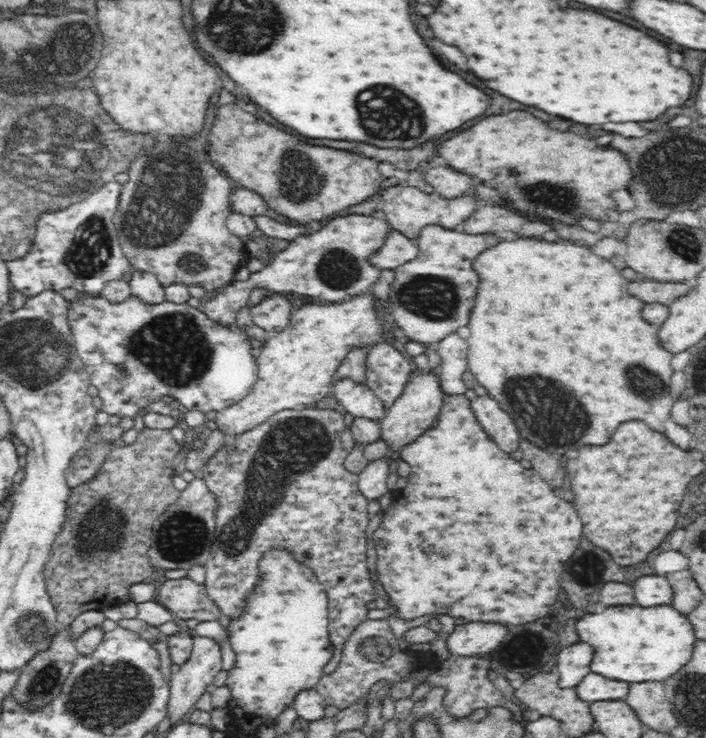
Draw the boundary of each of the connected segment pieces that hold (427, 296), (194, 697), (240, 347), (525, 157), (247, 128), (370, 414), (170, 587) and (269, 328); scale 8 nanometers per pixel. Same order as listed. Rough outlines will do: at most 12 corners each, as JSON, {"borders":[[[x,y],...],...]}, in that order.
{"borders":[[[440,225],[396,268],[394,322],[434,345],[469,326],[498,234]],[[194,637],[172,674],[170,720],[186,718],[222,672],[222,640]],[[72,304],[109,415],[250,394],[255,339],[188,304]],[[488,116],[438,144],[512,208],[568,224],[614,208],[622,154]],[[222,108],[216,162],[310,226],[374,198],[374,160]],[[344,380],[333,390],[352,418],[378,423],[387,413],[365,384]],[[189,577],[158,586],[156,602],[180,623],[218,622],[205,584]],[[272,292],[250,308],[256,328],[276,335],[290,327],[292,304]]]}

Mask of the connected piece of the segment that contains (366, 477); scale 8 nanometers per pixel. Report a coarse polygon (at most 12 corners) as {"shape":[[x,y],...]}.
{"shape":[[369,462],[357,475],[361,495],[378,502],[386,494],[389,462]]}

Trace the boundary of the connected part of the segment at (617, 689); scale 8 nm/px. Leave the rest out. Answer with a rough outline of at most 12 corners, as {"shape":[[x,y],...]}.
{"shape":[[590,674],[576,688],[586,702],[628,698],[630,684]]}

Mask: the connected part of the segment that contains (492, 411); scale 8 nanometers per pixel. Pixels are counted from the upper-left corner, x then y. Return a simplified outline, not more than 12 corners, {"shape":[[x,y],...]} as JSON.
{"shape":[[490,394],[471,407],[491,440],[518,456],[522,436],[515,419]]}

